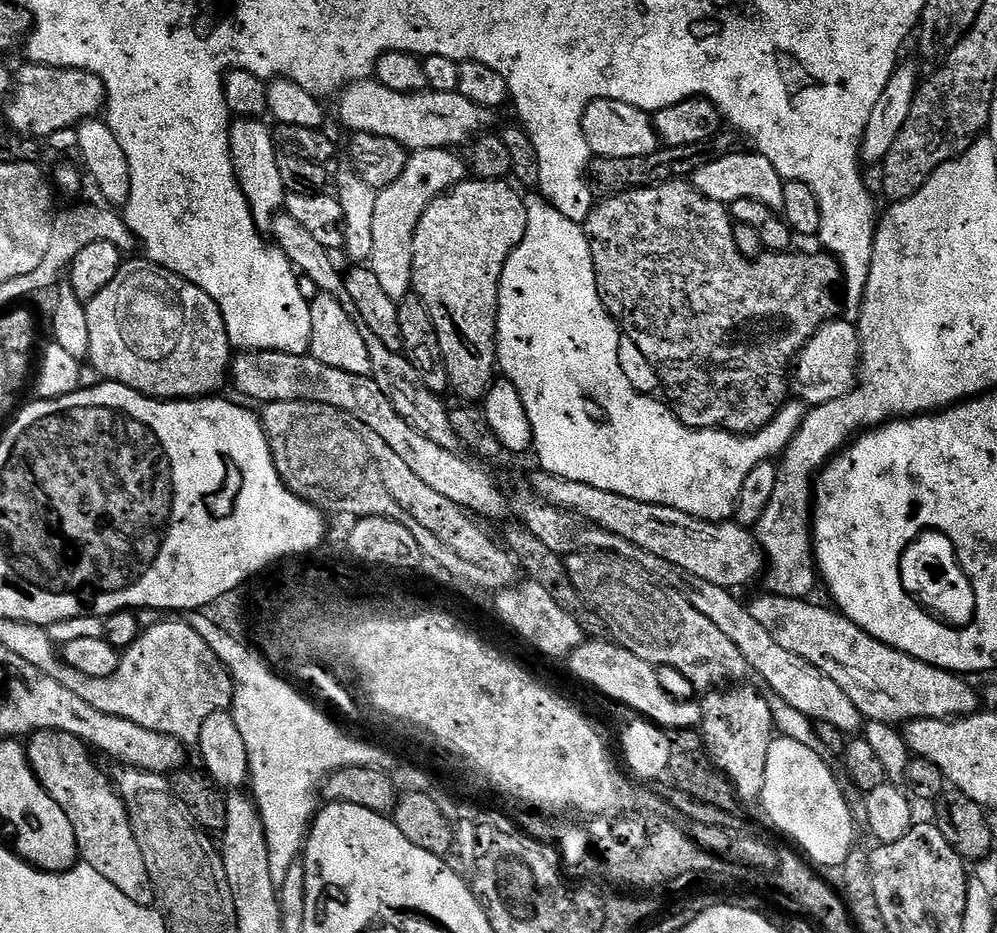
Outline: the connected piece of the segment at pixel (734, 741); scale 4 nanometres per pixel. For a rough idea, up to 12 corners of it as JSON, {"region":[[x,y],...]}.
{"region":[[769,697],[702,700],[708,756],[741,801],[759,797],[774,739]]}

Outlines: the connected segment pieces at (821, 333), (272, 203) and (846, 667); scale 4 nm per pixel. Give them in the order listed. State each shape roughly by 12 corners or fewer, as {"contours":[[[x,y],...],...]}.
{"contours":[[[828,321],[796,360],[805,405],[854,389],[860,363],[855,323]],[[233,119],[230,158],[256,227],[284,208],[271,127]],[[763,595],[748,609],[834,678],[865,721],[971,716],[963,675],[878,642],[843,612]]]}

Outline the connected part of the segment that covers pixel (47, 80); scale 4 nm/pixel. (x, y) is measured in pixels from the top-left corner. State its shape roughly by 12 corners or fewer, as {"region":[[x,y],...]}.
{"region":[[31,62],[15,73],[6,123],[56,136],[105,111],[104,83]]}

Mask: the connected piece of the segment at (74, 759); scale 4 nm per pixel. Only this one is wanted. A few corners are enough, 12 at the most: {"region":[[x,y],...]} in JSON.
{"region":[[26,740],[28,765],[66,810],[79,859],[130,902],[156,891],[115,783],[87,744]]}

